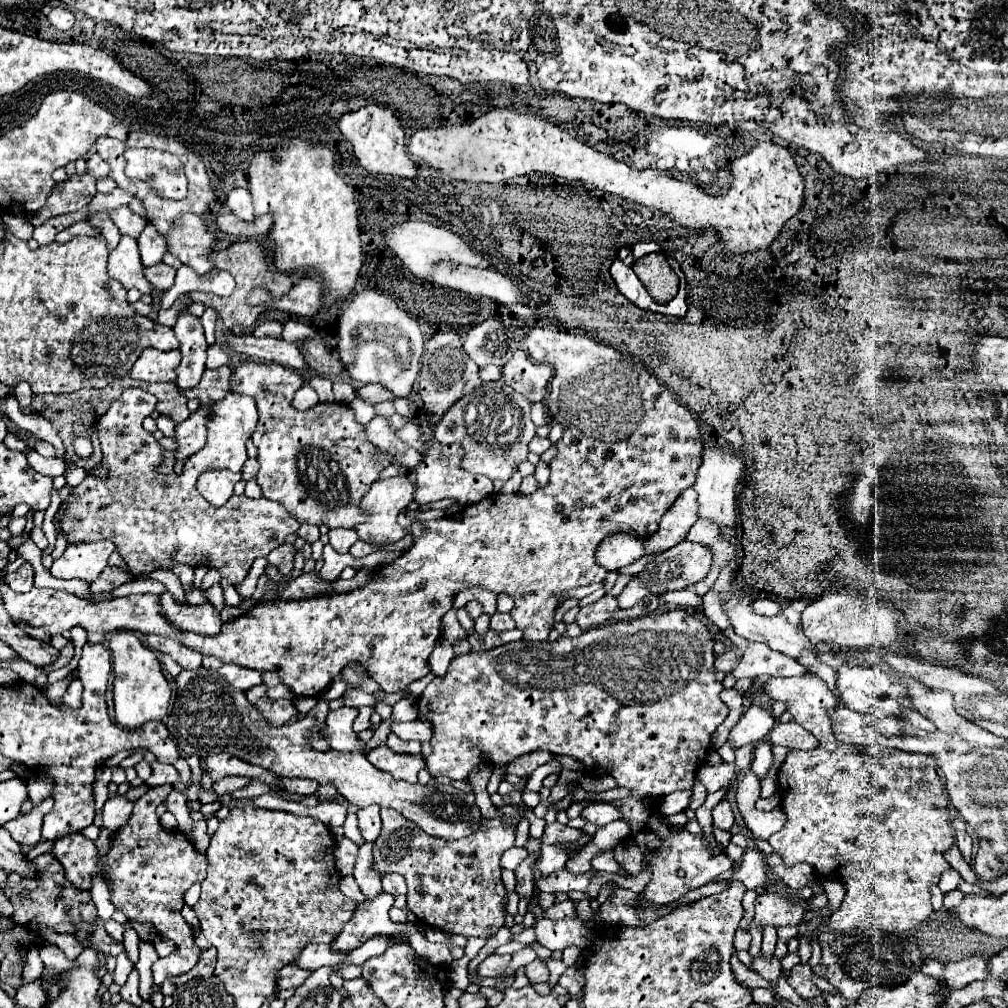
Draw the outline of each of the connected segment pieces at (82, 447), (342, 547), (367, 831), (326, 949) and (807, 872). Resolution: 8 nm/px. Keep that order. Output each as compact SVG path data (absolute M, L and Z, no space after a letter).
M75 437L73 449L75 449L77 457L81 457L81 459L89 459L93 455L93 445L91 445L89 437Z
M331 529L329 531L329 543L337 553L347 553L355 541L357 541L357 535L353 529Z
M369 805L365 809L357 809L355 811L357 819L359 819L359 831L363 835L365 841L375 841L379 837L381 831L381 819L379 819L379 807Z
M305 945L301 953L295 957L293 965L307 971L315 971L323 965L337 965L343 957L345 955L335 955L331 951L331 945Z
M771 853L767 863L769 863L773 875L779 877L783 883L787 883L795 891L803 889L813 879L813 871L811 871L811 867L807 863L801 863L801 865L795 865L795 867L787 867L777 853Z

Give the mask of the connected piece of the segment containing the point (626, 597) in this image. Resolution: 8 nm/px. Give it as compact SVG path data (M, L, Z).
M635 576L617 596L618 606L620 609L633 607L633 605L635 605L635 603L639 603L639 601L641 601L647 593L649 593L649 590L646 585L640 580L639 577Z

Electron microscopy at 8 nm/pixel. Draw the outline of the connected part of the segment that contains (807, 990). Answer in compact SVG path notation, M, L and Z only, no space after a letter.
M807 963L805 965L795 965L791 969L791 975L789 975L787 981L803 999L811 999L811 997L821 995L821 989L817 989L815 983L813 983L813 973L811 973L811 967Z

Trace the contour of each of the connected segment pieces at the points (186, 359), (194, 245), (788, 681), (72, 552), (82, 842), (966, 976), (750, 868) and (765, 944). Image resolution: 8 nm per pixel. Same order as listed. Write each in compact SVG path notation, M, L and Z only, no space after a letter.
M185 309L179 311L179 319L173 331L179 339L179 351L183 353L183 359L175 369L175 385L179 391L187 391L199 383L201 373L205 371L207 343L199 317L187 313Z
M185 213L179 215L171 229L163 235L167 241L167 249L185 265L195 269L199 275L211 269L209 253L213 251L215 237L207 231L205 221L199 215Z
M803 675L803 677L773 677L763 685L765 695L769 695L773 701L781 701L787 705L787 713L793 715L793 721L797 721L801 727L805 727L807 731L811 731L817 741L819 747L823 745L835 745L839 743L831 731L831 721L827 719L827 711L837 707L839 701L831 695L829 687L815 675Z
M107 541L67 547L63 557L53 563L51 575L61 579L83 579L91 583L103 573L103 569L107 567L107 559L113 551L115 551L113 543Z
M75 833L65 839L59 839L53 845L53 853L65 867L67 879L75 887L89 891L91 889L91 873L97 871L95 843L89 841L85 835Z
M971 957L957 963L945 963L945 973L939 981L949 989L961 989L973 981L985 979L985 975L987 975L985 959Z
M747 849L743 857L743 865L737 873L733 873L733 879L741 881L747 889L757 889L757 887L767 885L763 855L755 849Z
M767 926L763 930L763 938L761 943L761 954L765 958L773 956L777 942L777 931L774 927Z

